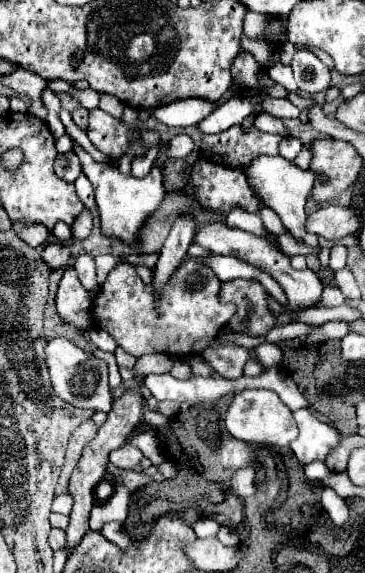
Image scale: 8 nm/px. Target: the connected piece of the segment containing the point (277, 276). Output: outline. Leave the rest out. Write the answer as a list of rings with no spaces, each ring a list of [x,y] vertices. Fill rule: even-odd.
[[[211,223],[211,225],[205,225],[201,231],[199,231],[199,237],[195,239],[197,245],[201,247],[207,247],[211,249],[213,253],[217,255],[231,255],[231,257],[237,257],[241,261],[247,261],[251,263],[253,267],[269,273],[287,293],[287,299],[289,299],[289,307],[313,307],[319,299],[321,299],[321,293],[323,293],[323,283],[319,281],[319,277],[305,269],[305,271],[297,271],[291,267],[291,257],[277,251],[275,245],[271,245],[267,239],[261,239],[253,233],[247,233],[247,231],[241,231],[241,229],[229,229],[227,225],[223,223]]]

